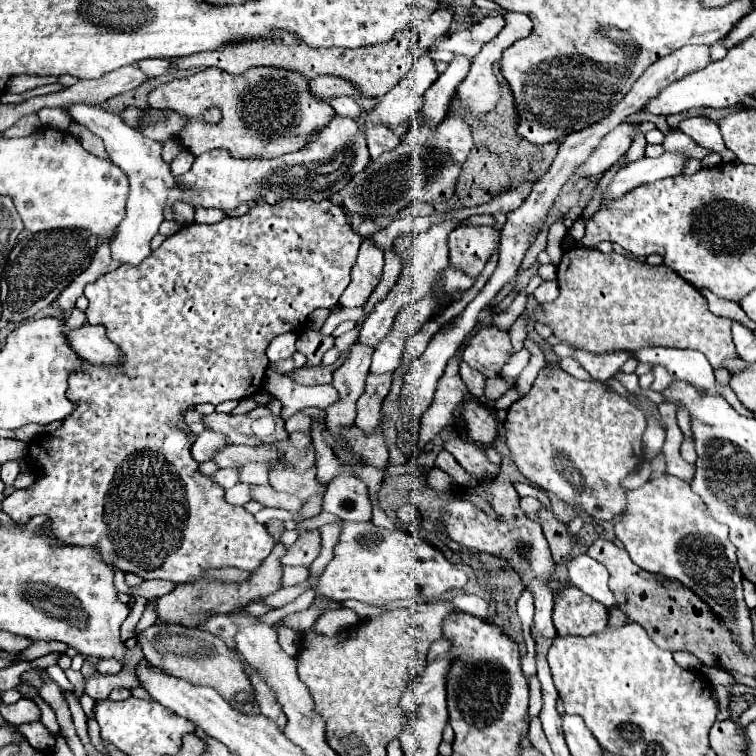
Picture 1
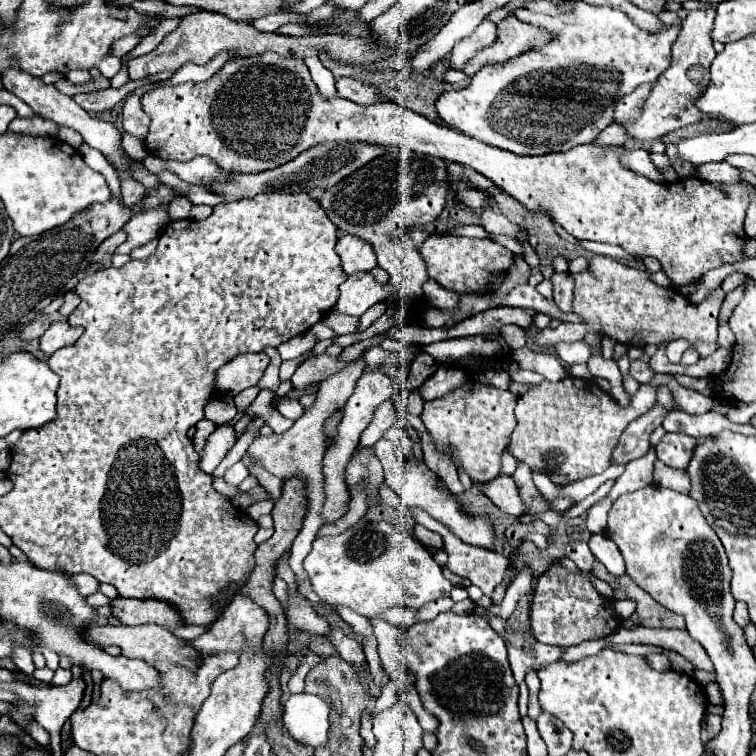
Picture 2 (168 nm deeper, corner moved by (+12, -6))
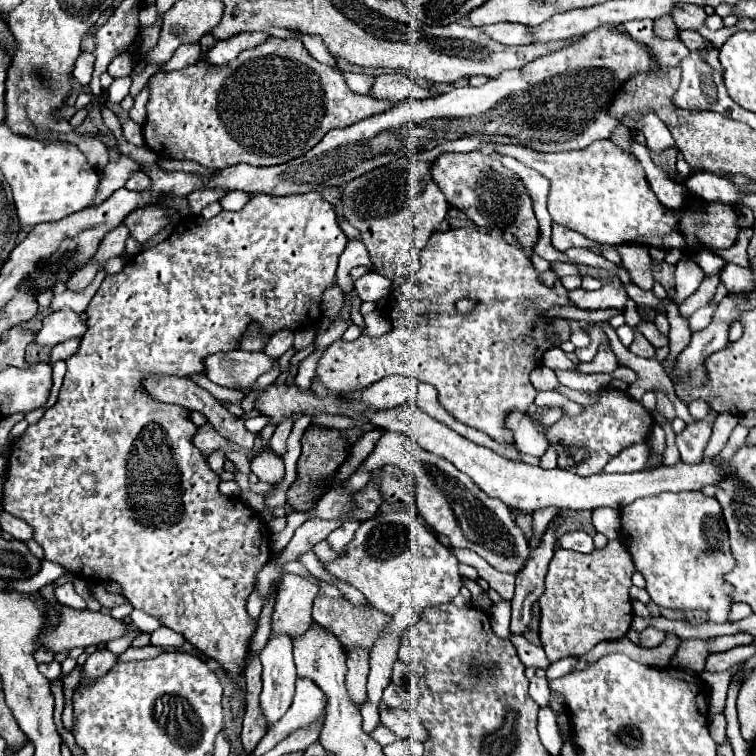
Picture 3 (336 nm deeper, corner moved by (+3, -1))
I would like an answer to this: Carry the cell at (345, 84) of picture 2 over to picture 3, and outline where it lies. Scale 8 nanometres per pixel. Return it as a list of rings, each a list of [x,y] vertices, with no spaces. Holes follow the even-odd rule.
[[[383,74],[375,78],[371,96],[373,98],[385,98],[393,104],[405,100],[405,98],[431,98],[437,92],[419,86],[411,76],[407,74]]]

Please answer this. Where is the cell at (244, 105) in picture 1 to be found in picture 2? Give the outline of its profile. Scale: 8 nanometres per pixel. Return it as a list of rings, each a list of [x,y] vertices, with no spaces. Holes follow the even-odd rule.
[[[264,53],[258,59],[232,59],[208,81],[188,81],[182,85],[166,83],[144,93],[140,103],[144,113],[150,117],[146,149],[150,155],[160,159],[190,161],[198,155],[204,155],[218,165],[246,165],[234,169],[224,167],[224,171],[258,173],[284,165],[306,149],[326,141],[364,141],[382,147],[408,147],[412,151],[444,157],[446,161],[472,167],[502,191],[514,195],[528,209],[550,215],[576,239],[618,245],[628,255],[638,259],[656,257],[662,265],[662,273],[672,281],[674,287],[696,283],[710,269],[746,259],[742,249],[748,243],[744,217],[750,205],[750,193],[754,191],[754,185],[750,183],[708,183],[696,177],[678,179],[676,183],[654,183],[618,163],[618,155],[624,153],[624,147],[612,147],[604,151],[596,145],[576,145],[570,151],[520,157],[510,151],[490,147],[478,139],[466,137],[450,127],[436,125],[394,101],[380,101],[372,105],[358,105],[340,97],[324,101],[318,95],[318,89],[310,79],[310,71],[302,59],[280,59],[272,53]]]

